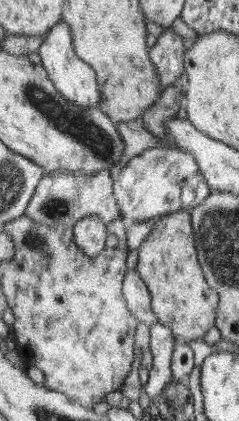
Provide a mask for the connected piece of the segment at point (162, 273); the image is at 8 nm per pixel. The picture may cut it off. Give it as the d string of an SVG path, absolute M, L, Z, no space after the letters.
M190 210L176 211L154 220L152 233L138 249L137 271L146 283L151 307L158 321L172 329L178 340L186 343L204 336L212 326L218 306L217 290L206 282L197 255Z

